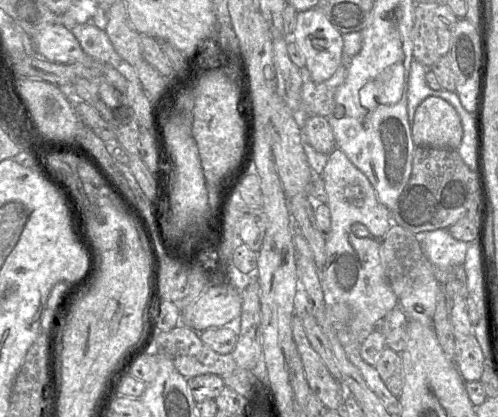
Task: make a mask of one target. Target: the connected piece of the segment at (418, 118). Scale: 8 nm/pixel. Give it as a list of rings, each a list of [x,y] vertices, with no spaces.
[[[434,96],[427,97],[416,109],[411,131],[416,146],[457,150],[463,138],[462,122],[456,109]]]

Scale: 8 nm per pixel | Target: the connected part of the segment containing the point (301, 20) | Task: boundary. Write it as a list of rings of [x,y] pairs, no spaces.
[[[316,7],[297,13],[295,29],[289,41],[293,41],[305,57],[304,74],[315,82],[328,80],[343,62],[349,61],[345,60],[343,34]]]

